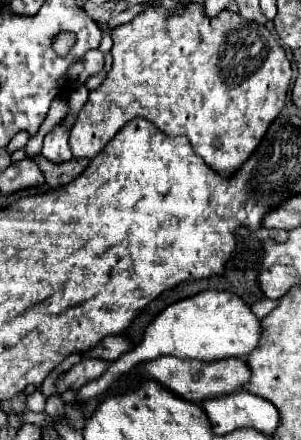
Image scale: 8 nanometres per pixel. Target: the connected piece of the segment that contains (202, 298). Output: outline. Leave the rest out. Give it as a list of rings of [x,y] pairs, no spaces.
[[[216,290],[200,292],[160,312],[156,320],[146,328],[144,340],[134,350],[126,352],[116,362],[112,362],[98,380],[92,380],[90,384],[82,386],[76,392],[76,402],[86,404],[88,400],[104,394],[104,390],[110,388],[114,380],[118,380],[118,376],[130,372],[138,364],[156,360],[158,356],[176,356],[180,360],[200,360],[200,362],[214,362],[230,356],[248,358],[250,352],[258,346],[260,338],[262,320],[252,312],[252,308],[246,302],[242,302],[240,296]]]

